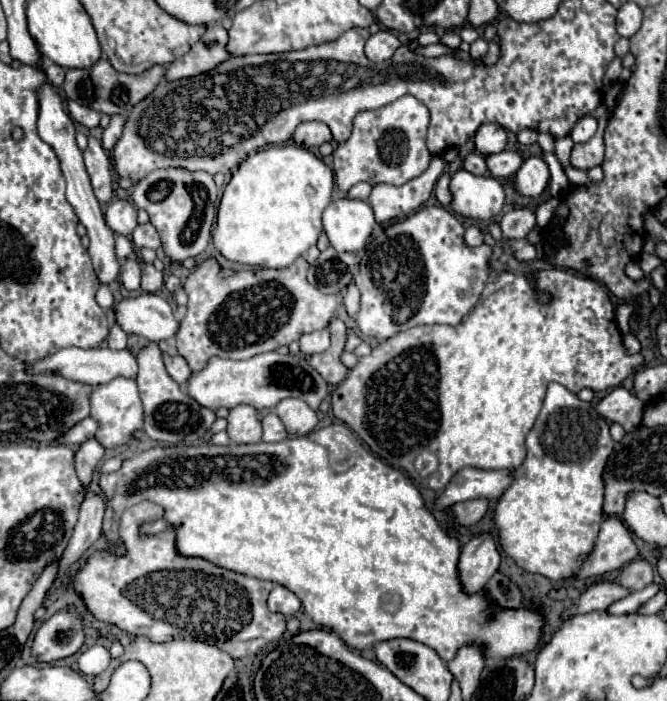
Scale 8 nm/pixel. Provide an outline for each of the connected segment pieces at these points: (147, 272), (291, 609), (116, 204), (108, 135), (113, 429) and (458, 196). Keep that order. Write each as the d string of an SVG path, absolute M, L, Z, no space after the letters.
M153 265L143 267L143 279L141 279L141 289L147 293L157 293L163 287L163 273L157 271Z
M275 585L273 591L269 593L269 609L275 613L283 613L283 615L295 615L301 609L301 601L295 593L291 593L289 589Z
M115 199L107 205L105 221L115 233L131 235L131 231L137 227L137 209L131 201Z
M113 115L109 125L103 129L103 137L101 137L101 145L105 151L111 151L115 147L115 143L119 141L121 137L121 129L123 129L123 123L125 123L125 117L123 115Z
M115 377L109 383L95 385L89 393L89 405L91 405L91 417L99 423L95 439L105 449L115 449L119 445L131 443L133 433L143 429L143 407L137 391L137 381L129 377Z
M465 169L457 171L451 179L453 211L477 221L497 217L505 203L503 185L491 175L473 175Z

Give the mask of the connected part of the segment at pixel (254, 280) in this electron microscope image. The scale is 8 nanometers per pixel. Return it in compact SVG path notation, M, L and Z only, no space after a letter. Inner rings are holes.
M209 257L189 273L183 289L189 295L187 313L177 333L177 349L193 371L199 371L209 357L249 359L253 355L275 351L281 345L297 341L301 335L325 329L343 303L343 291L325 295L305 279L309 263L301 257L287 269L243 269L221 277L221 265Z

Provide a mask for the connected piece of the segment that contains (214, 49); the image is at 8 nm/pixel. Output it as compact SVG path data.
M211 25L205 35L191 47L191 51L179 59L175 59L167 67L167 81L175 81L181 77L193 77L205 71L215 69L219 63L227 61L231 53L227 51L227 31L223 25Z

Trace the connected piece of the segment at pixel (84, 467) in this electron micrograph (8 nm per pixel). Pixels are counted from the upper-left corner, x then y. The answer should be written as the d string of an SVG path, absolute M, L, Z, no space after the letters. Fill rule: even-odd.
M87 439L85 443L81 443L77 447L75 465L77 465L77 475L85 487L89 485L97 463L103 459L103 453L105 453L105 449L99 447L99 443L95 443L95 439Z

